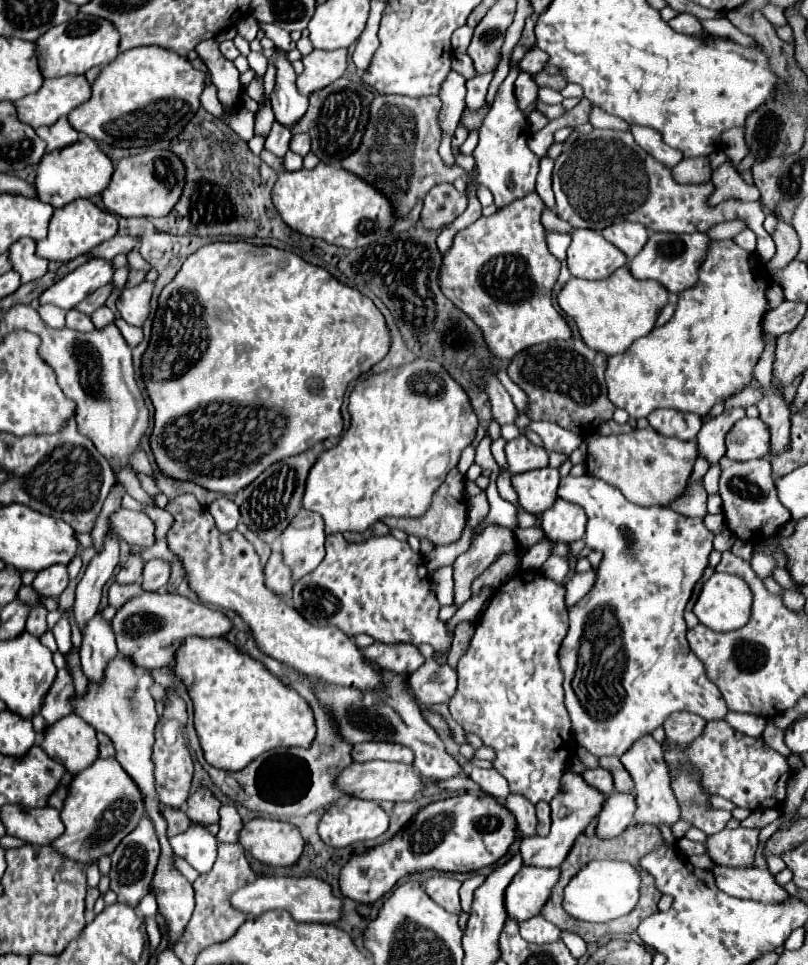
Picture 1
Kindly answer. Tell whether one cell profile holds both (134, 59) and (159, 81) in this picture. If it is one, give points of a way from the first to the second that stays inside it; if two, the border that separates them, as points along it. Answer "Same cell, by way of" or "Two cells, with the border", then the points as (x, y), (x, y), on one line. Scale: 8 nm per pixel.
Same cell, by way of (138, 78)

